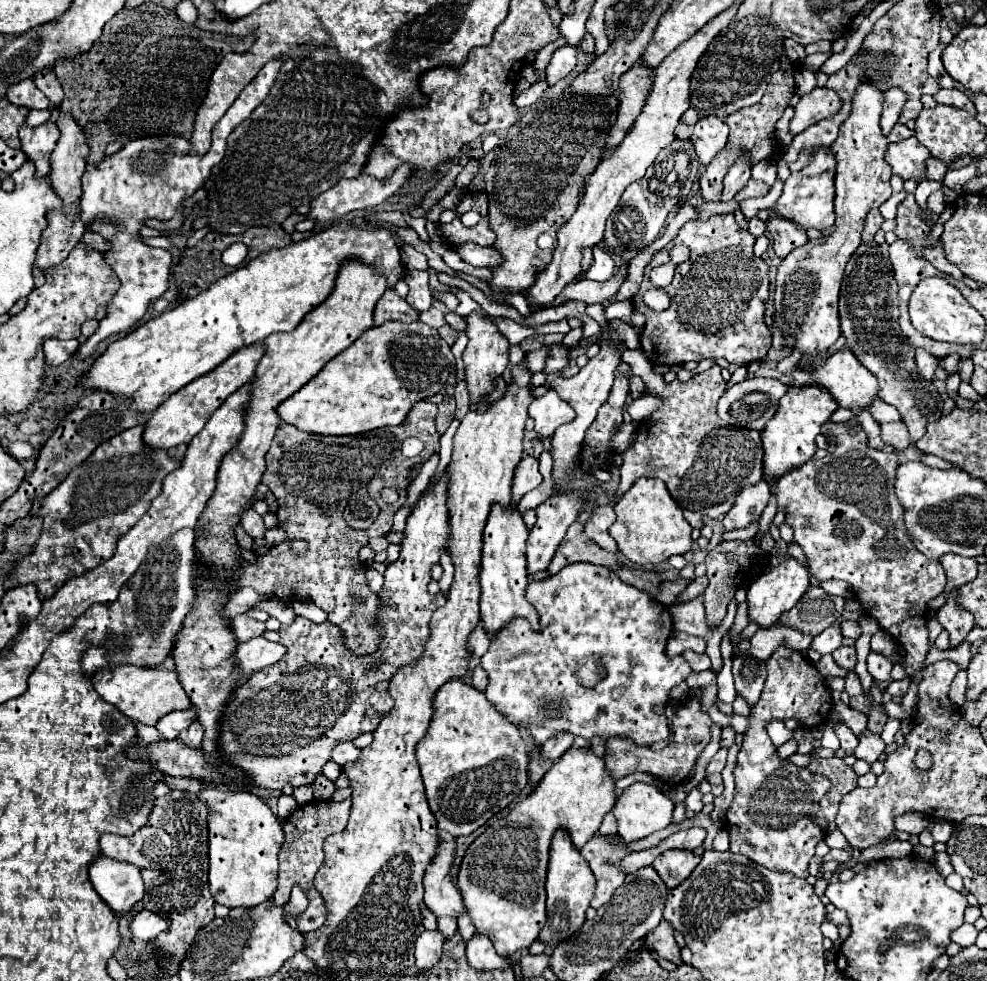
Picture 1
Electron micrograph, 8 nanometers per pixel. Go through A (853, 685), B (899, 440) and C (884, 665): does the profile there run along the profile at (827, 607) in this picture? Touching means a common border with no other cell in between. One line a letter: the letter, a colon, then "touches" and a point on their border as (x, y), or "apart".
A: apart
B: apart
C: apart

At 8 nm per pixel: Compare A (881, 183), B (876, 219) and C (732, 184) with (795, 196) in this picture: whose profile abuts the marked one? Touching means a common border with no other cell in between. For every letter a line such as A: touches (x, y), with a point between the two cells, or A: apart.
A: touches (834, 183)
B: apart
C: apart

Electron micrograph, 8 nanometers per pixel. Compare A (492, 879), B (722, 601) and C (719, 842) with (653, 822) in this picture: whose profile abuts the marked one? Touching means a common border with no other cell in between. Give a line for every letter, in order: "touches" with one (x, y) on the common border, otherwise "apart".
A: touches (614, 803)
B: apart
C: apart

